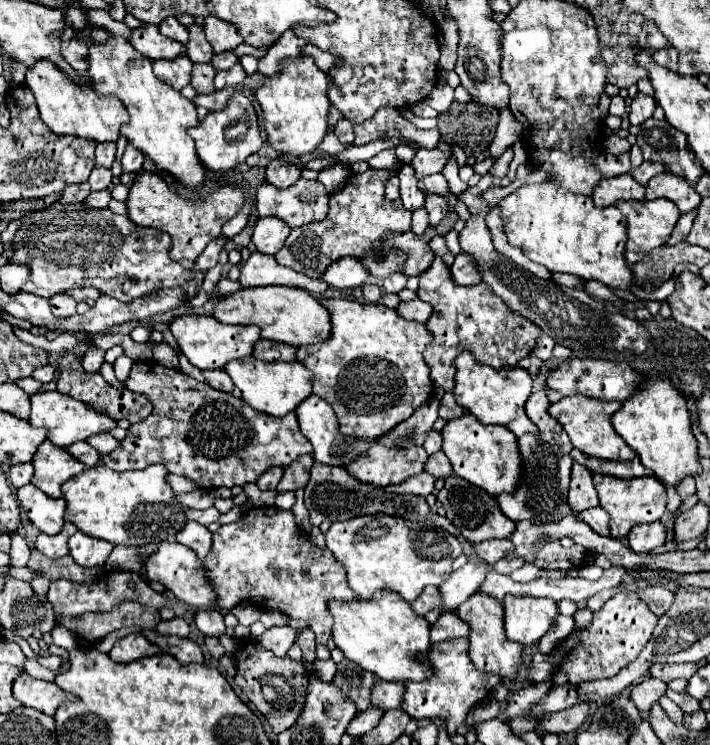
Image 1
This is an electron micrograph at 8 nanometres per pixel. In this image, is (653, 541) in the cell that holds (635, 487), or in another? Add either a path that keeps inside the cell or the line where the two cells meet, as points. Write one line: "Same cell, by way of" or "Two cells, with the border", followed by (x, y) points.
Two cells, with the border (627, 537), (627, 535), (630, 533), (630, 530), (634, 526), (637, 526), (638, 524), (660, 521)

